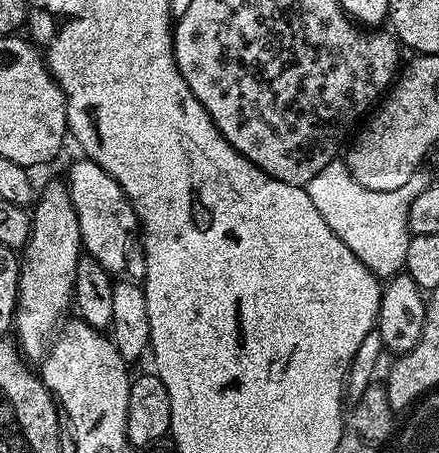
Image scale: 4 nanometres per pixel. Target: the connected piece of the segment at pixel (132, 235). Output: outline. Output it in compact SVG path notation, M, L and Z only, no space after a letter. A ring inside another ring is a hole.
M79 158L65 176L65 183L79 218L84 251L103 264L110 275L130 281L144 279L146 262L140 222L118 182L93 161Z

